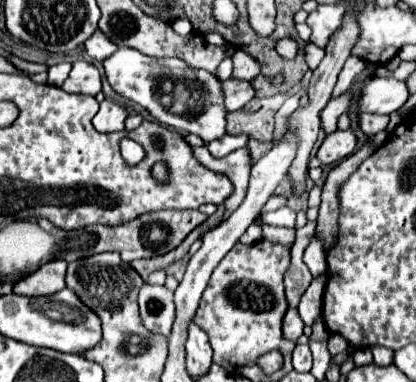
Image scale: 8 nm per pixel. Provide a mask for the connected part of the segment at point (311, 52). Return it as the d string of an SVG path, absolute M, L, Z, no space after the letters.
M306 42L305 60L310 70L315 70L325 55L325 51L311 42Z

